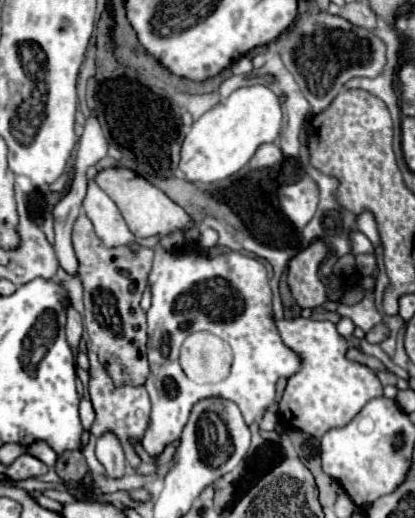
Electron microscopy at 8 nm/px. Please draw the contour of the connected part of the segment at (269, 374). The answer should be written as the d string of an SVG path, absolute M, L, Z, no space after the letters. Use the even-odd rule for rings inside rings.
M160 244L154 246L156 258L152 264L152 272L148 278L148 284L152 286L152 306L148 310L148 362L150 362L150 376L146 378L146 390L152 400L152 416L150 416L150 428L144 434L142 446L150 456L158 456L166 444L174 442L182 428L188 422L192 406L202 398L226 398L234 404L238 404L246 424L256 422L266 410L278 414L278 400L276 400L276 380L278 378L290 378L294 376L300 366L302 358L290 350L274 326L274 312L272 312L272 290L268 284L266 268L260 260L244 256L240 252L226 252L214 258L202 256L196 250L188 252L168 252ZM196 330L208 330L216 336L220 336L224 342L230 344L234 352L234 366L230 370L230 376L218 384L196 384L188 380L184 370L180 368L178 354L180 344L190 332Z

